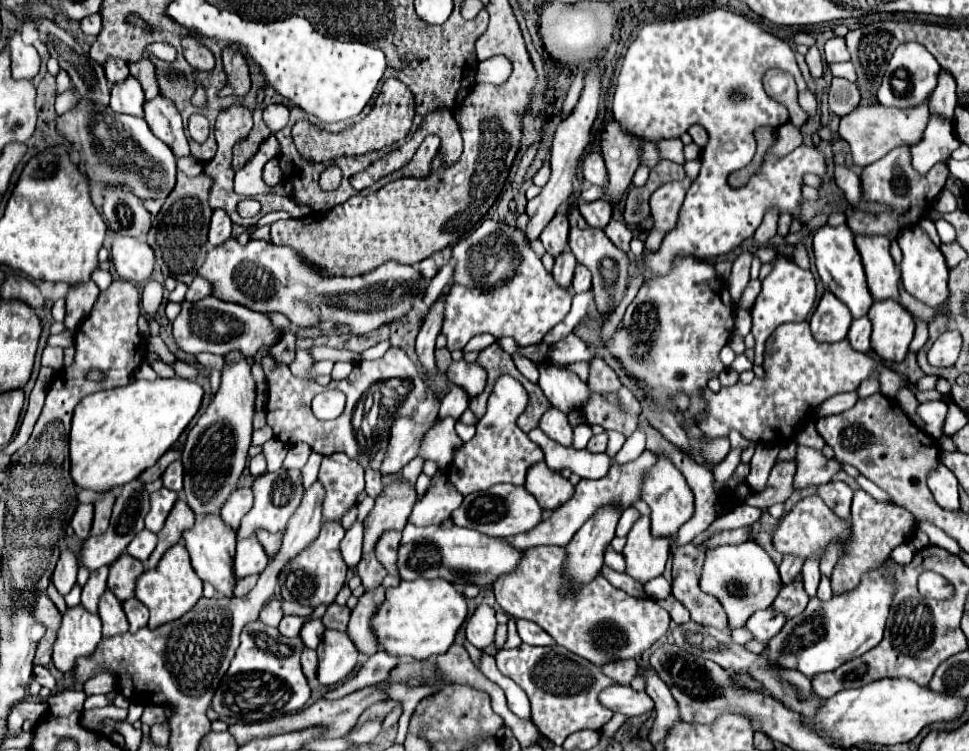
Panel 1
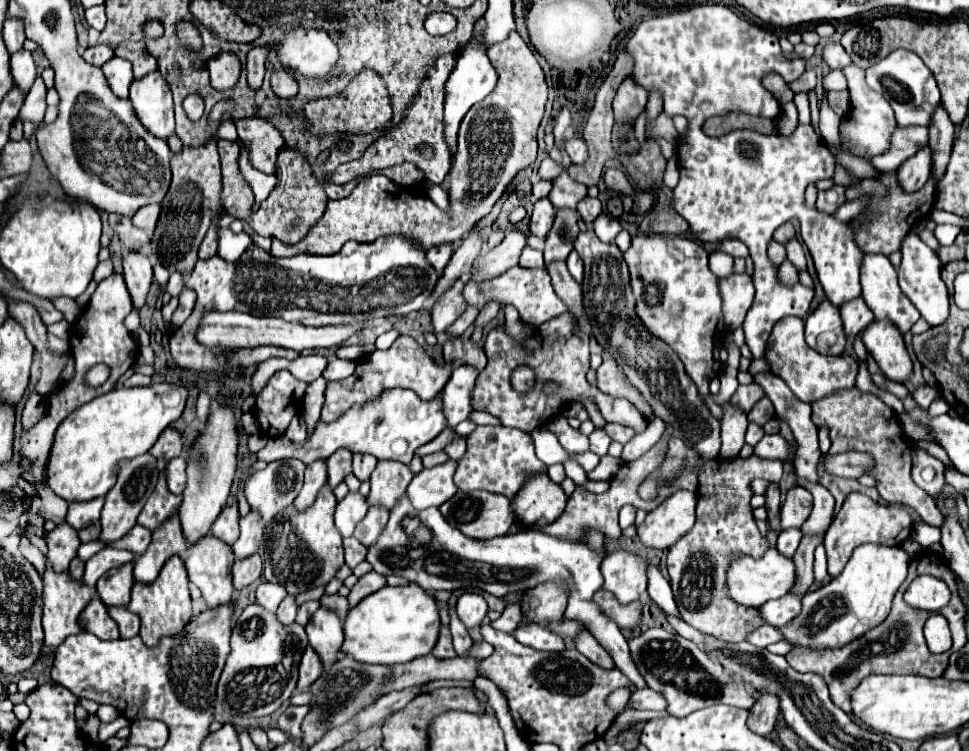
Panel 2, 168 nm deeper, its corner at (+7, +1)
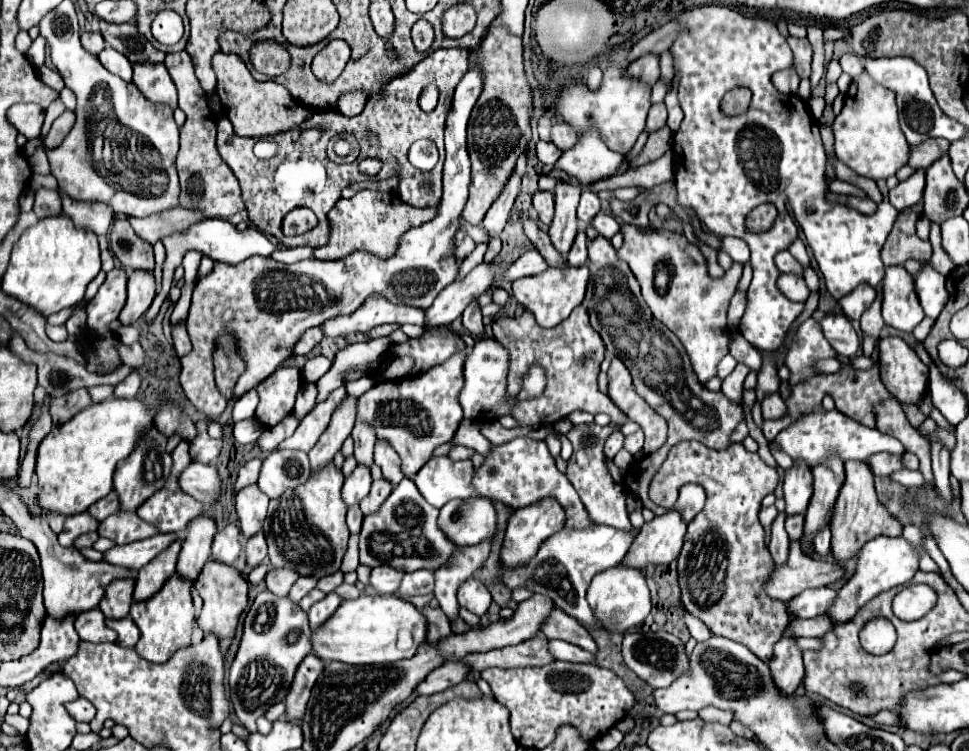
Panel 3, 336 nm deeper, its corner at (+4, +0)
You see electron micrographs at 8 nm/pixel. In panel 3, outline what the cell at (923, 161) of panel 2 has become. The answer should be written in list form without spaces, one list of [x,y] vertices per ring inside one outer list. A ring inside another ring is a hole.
[[[918,169],[912,177],[890,189],[890,203],[896,211],[904,211],[922,201],[924,195],[924,169]]]

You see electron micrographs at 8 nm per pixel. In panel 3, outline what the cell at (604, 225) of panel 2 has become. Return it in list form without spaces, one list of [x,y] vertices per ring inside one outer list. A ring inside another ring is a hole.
[[[598,213],[598,215],[590,221],[590,225],[592,225],[602,237],[606,237],[606,239],[612,239],[612,237],[620,231],[618,221],[616,221],[612,215],[606,215],[606,213]]]

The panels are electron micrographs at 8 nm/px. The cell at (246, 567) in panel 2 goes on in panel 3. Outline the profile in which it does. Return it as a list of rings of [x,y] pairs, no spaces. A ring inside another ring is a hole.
[[[260,531],[258,535],[250,537],[248,543],[246,543],[246,563],[250,567],[256,567],[260,565],[268,555],[268,547],[266,547],[266,539],[264,539],[264,533]]]

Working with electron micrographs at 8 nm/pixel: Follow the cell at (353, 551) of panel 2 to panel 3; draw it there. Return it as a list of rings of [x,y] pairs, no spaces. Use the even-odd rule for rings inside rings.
[[[348,507],[348,529],[350,529],[350,533],[358,533],[360,525],[362,525],[360,507]]]

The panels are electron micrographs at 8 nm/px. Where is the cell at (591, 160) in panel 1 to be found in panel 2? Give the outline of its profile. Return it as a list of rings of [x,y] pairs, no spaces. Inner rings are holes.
[[[577,136],[567,138],[567,154],[571,156],[571,162],[573,162],[573,164],[585,164],[587,158],[589,158],[585,140],[581,140],[581,138],[577,138]]]

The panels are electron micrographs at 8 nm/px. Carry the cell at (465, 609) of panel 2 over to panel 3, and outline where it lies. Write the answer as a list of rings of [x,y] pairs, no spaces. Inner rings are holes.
[[[470,577],[460,583],[458,587],[458,603],[466,609],[470,609],[476,615],[484,615],[490,607],[490,591],[482,585],[482,581]]]

